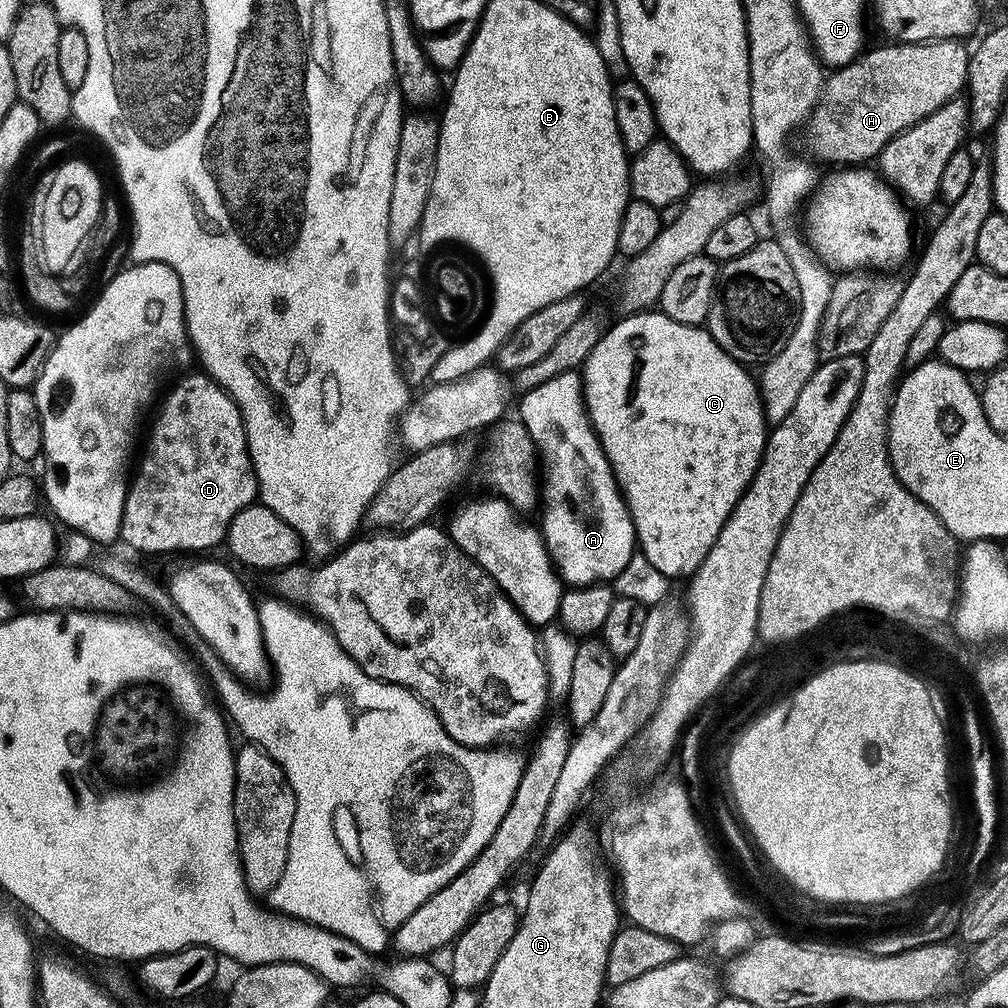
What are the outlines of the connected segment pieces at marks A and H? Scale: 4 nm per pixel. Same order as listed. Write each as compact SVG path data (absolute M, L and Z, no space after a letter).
M581 373L558 374L558 378L550 378L550 382L534 386L534 390L523 393L519 399L518 419L526 426L530 438L536 444L538 460L542 465L542 535L548 555L552 557L552 565L556 568L556 575L568 586L612 582L637 551L636 531L624 504L624 496L620 493L620 485L616 482L616 475L612 473L604 447L592 429L588 411L584 409Z
M961 41L885 45L885 48L869 47L825 79L820 101L806 121L808 148L813 157L833 160L836 166L867 165L879 157L890 138L922 122L922 118L934 114L934 110L946 106L946 102L957 99L965 91L970 52L963 48Z

